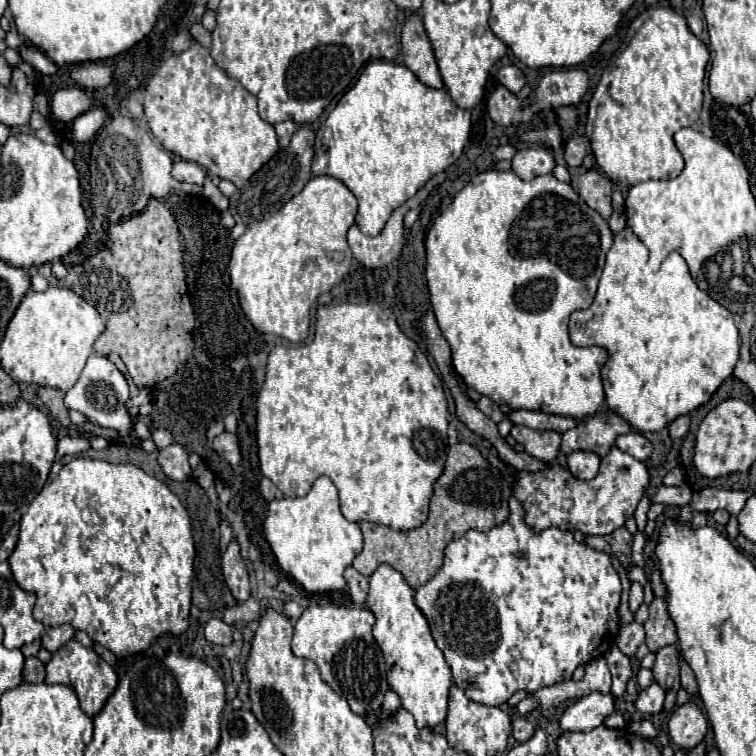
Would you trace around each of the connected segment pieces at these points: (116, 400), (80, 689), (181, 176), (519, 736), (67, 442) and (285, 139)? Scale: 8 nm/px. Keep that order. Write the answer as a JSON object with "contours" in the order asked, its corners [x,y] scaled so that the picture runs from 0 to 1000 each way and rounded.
{"contours":[[[[127,466],[116,474],[103,505],[85,524],[85,534],[90,542],[111,545],[119,558],[127,558],[138,566],[151,566],[161,579],[175,574],[175,556],[164,540],[167,532],[169,532],[167,500],[140,471],[132,471]]],[[[95,844],[74,865],[69,865],[69,873],[61,878],[61,902],[95,907],[103,918],[106,937],[122,950],[127,942],[132,942],[132,937],[138,934],[138,926],[148,918],[148,910],[153,910],[156,897],[148,881],[143,881],[122,857],[114,857]]],[[[238,212],[230,217],[230,225],[228,225],[228,233],[238,241],[249,241],[249,243],[270,243],[270,235],[272,235],[272,228],[270,222],[265,222],[262,217],[257,214],[249,214],[249,212]]],[[[677,944],[677,974],[685,981],[696,981],[706,971],[706,960],[688,944]]],[[[86,577],[77,582],[74,608],[86,602],[101,602],[119,593],[119,585],[111,578]]],[[[386,159],[368,161],[368,164],[362,167],[362,172],[365,172],[365,180],[368,180],[368,190],[370,190],[370,196],[378,196],[378,193],[384,190],[384,183],[386,183],[389,172],[392,172],[392,164],[389,164]]]]}

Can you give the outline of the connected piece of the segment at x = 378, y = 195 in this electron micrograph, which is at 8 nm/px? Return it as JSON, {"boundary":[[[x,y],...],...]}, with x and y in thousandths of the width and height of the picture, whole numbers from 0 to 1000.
{"boundary":[[[492,79],[474,108],[450,130],[431,161],[418,177],[418,206],[413,230],[434,230],[455,241],[474,265],[471,299],[484,312],[500,312],[516,280],[545,262],[569,235],[587,228],[606,212],[622,177],[622,146],[606,143],[590,119],[574,119],[558,111],[534,85]]]}

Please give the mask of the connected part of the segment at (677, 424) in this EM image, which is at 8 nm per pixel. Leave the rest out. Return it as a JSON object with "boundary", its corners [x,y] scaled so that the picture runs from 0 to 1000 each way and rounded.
{"boundary":[[[907,548],[907,550],[897,550],[886,563],[884,563],[884,569],[886,569],[886,579],[889,582],[894,582],[894,579],[905,579],[907,577],[907,571],[910,571],[910,566],[913,566],[913,550]]]}

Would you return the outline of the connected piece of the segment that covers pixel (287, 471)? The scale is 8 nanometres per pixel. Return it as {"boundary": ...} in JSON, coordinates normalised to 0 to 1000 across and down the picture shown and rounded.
{"boundary":[[[497,399],[487,402],[444,402],[444,405],[423,405],[418,415],[418,444],[409,454],[396,458],[370,455],[357,463],[354,484],[352,484],[352,503],[341,519],[339,529],[339,585],[341,585],[341,606],[344,606],[344,624],[357,632],[376,656],[405,656],[421,630],[434,630],[447,651],[450,651],[450,675],[458,688],[463,690],[500,690],[516,696],[521,701],[548,701],[553,698],[566,683],[566,664],[571,656],[571,643],[582,624],[587,622],[587,608],[593,601],[593,532],[587,524],[585,503],[569,487],[563,471],[556,466],[553,455],[534,444],[526,434],[524,418],[516,407],[505,407]]]}

